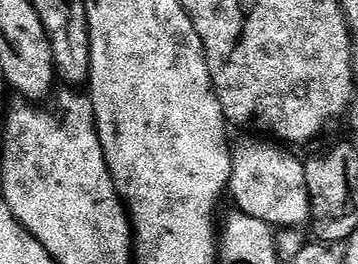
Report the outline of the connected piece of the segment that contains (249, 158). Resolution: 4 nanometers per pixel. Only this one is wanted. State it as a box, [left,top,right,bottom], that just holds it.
[229,135,311,229]

